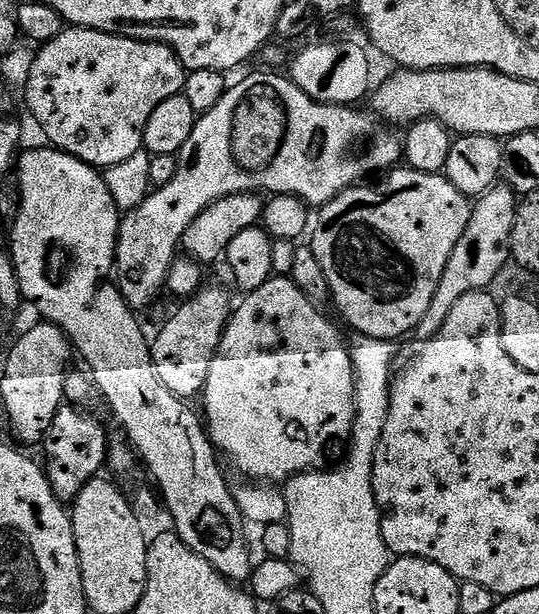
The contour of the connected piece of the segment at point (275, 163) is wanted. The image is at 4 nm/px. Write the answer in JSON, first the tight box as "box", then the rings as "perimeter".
{"box":[115,71,404,309],"perimeter":[[[259,71],[256,75],[245,76],[240,83],[232,82],[221,101],[196,118],[193,133],[189,133],[189,141],[185,141],[177,156],[177,177],[173,177],[169,185],[154,188],[140,207],[134,207],[119,220],[119,240],[115,253],[117,286],[128,305],[132,309],[147,307],[159,294],[164,294],[167,274],[180,250],[185,229],[189,229],[189,225],[193,225],[200,213],[215,200],[267,191],[268,196],[295,195],[318,209],[336,199],[347,188],[370,180],[375,170],[379,170],[379,173],[390,172],[398,164],[395,162],[404,158],[404,140],[400,132],[399,135],[395,132],[398,130],[392,124],[370,110],[359,110],[363,109],[318,103],[310,99],[286,74]]]}

